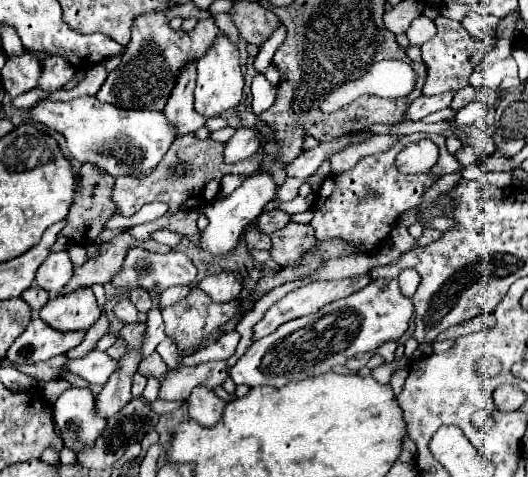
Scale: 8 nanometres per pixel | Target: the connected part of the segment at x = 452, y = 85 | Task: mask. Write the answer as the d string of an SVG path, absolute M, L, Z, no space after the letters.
M437 16L437 30L439 30L437 36L421 46L421 56L429 70L429 78L423 88L425 96L441 94L447 90L461 90L469 86L469 76L475 70L475 52L485 50L485 44L469 36L469 32L461 26L461 22L449 20L445 16Z

